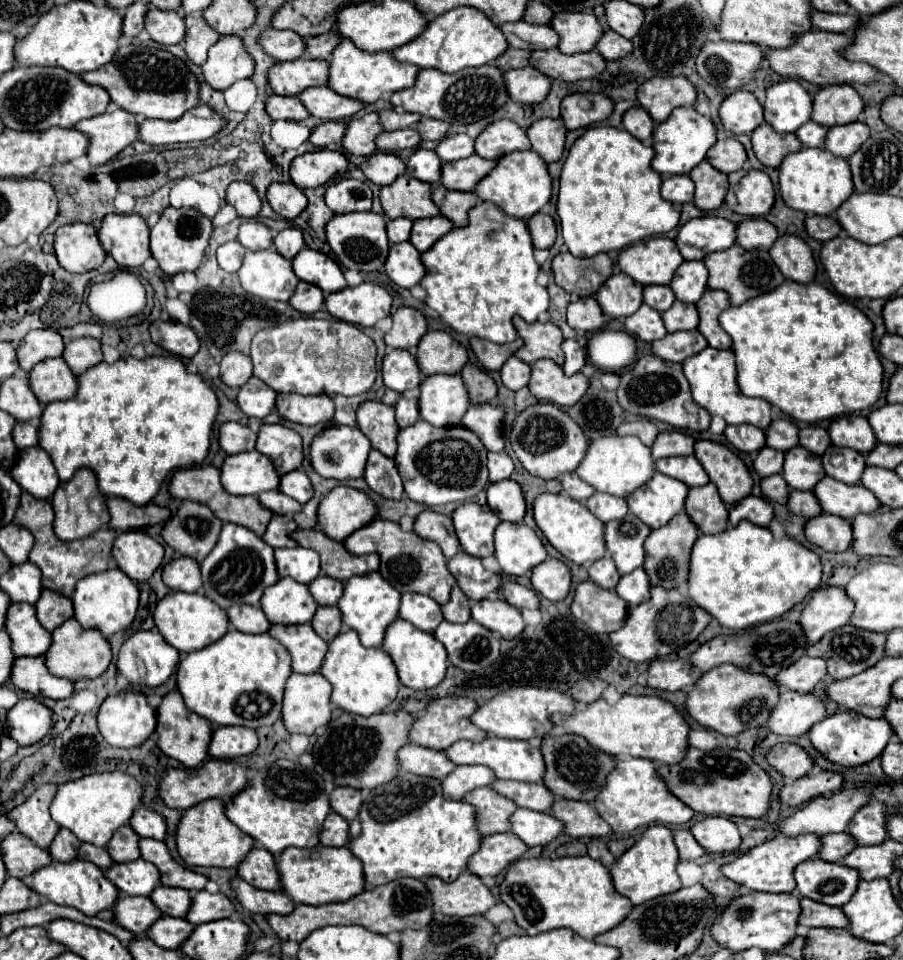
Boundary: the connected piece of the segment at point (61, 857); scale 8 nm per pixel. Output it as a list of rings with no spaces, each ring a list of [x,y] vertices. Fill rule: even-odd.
[[[61,828],[59,834],[55,836],[55,840],[49,846],[49,854],[53,856],[53,860],[59,862],[71,862],[77,858],[77,850],[79,850],[79,840],[77,836],[73,836],[73,832],[69,832],[67,828]]]

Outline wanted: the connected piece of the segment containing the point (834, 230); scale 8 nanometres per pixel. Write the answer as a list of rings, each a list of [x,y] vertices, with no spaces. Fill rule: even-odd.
[[[831,214],[829,216],[807,216],[805,232],[819,242],[827,242],[841,234],[841,226],[837,224],[835,216],[831,216]]]

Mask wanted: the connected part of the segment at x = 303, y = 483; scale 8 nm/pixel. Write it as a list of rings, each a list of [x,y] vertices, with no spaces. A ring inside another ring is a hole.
[[[293,470],[293,472],[285,474],[285,476],[281,476],[279,490],[283,494],[295,498],[299,504],[305,504],[313,496],[313,486],[311,486],[307,474],[301,472],[301,470]]]

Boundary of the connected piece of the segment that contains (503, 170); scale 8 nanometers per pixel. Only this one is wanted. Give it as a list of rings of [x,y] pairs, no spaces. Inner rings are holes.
[[[533,150],[505,154],[503,158],[497,160],[497,166],[489,172],[489,176],[477,182],[475,194],[481,200],[493,202],[495,206],[499,206],[505,214],[519,220],[527,220],[551,200],[551,178],[547,172],[547,164]]]

